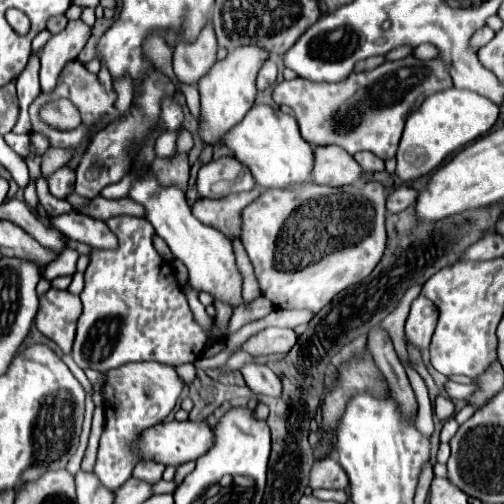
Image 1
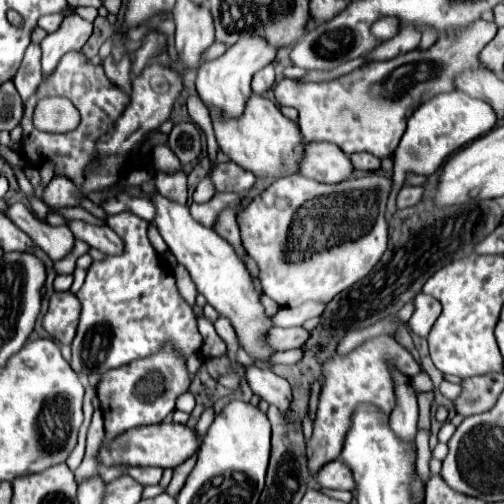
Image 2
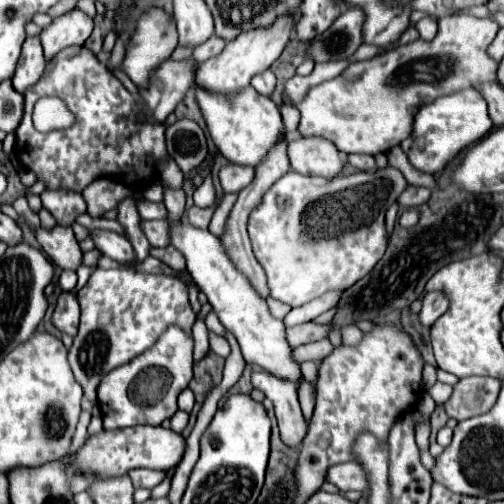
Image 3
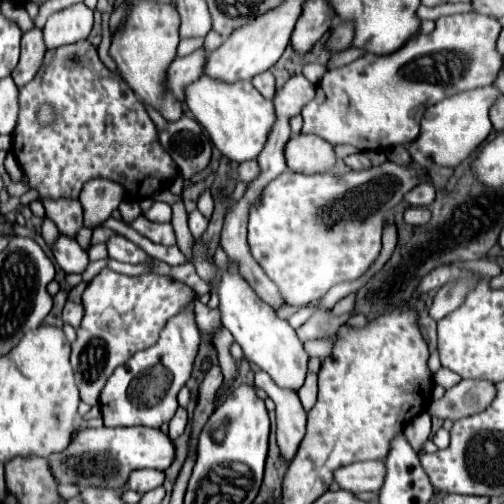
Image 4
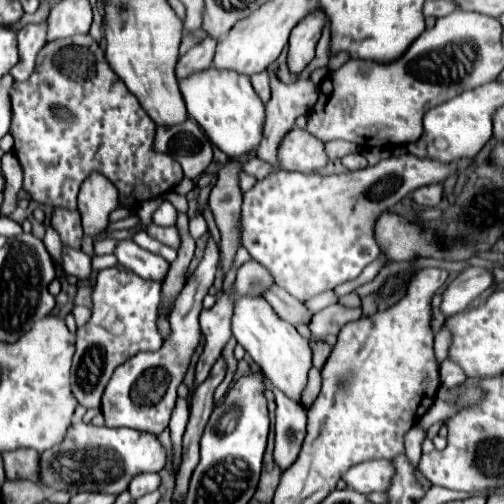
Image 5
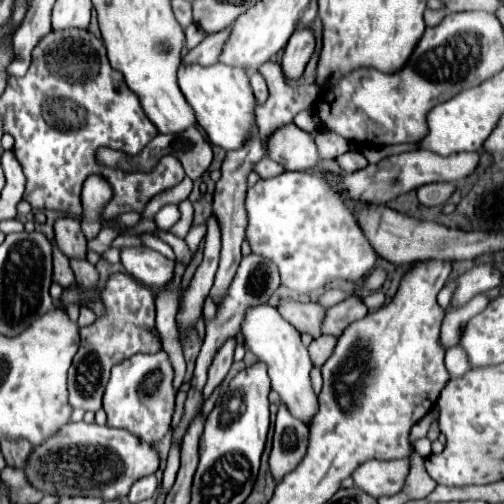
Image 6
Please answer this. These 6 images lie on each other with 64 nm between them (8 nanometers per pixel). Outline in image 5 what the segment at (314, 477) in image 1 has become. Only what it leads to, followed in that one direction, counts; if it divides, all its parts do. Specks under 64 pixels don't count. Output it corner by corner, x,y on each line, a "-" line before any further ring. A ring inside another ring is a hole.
368,460
352,466
344,480
350,488
362,494
386,492
388,480
392,480
392,462
390,460

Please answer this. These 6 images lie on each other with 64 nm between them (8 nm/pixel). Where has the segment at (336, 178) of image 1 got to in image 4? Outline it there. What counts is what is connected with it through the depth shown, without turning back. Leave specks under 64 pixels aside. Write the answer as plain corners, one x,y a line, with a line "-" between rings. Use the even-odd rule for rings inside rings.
294,134
288,140
288,148
284,148
286,164
292,172
300,174
320,174
328,172
334,162
334,148
326,140
314,134

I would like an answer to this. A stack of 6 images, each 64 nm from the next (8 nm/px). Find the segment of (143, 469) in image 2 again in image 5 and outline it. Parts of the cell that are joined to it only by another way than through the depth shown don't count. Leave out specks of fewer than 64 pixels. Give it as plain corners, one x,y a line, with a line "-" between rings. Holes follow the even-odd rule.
146,472
146,474
136,476
136,478
130,482
130,488
128,488
128,490
130,490
132,500
138,500
140,496
158,490
158,486
160,486
160,476
154,474
154,472

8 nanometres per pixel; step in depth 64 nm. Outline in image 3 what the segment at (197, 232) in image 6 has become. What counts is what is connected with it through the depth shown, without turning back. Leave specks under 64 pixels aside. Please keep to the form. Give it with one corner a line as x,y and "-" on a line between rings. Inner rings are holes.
192,206
186,216
188,216
188,222
192,222
194,226
198,228
208,228
210,220
212,220
212,214
214,214
214,206
210,208
198,208
198,206

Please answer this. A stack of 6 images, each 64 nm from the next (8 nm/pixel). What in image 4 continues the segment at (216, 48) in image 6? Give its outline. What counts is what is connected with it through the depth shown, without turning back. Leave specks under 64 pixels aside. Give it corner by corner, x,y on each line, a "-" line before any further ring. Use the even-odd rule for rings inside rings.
202,46
198,50
194,50
192,54
184,56
184,58
176,58
170,68
168,68
168,88
172,90
172,94
182,100
184,98
184,88
198,80
204,72
204,60
208,60
208,50

